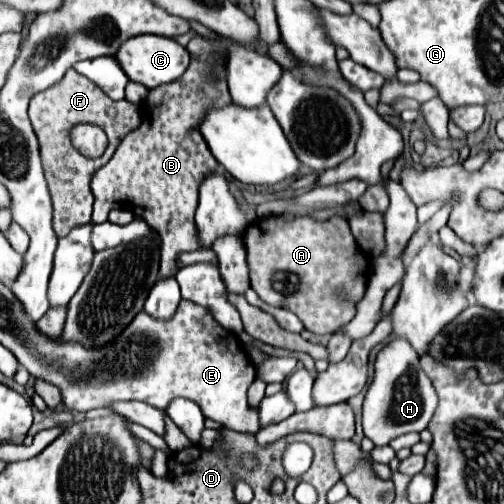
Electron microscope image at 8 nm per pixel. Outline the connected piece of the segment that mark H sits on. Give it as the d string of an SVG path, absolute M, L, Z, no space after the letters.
M392 339L376 357L374 379L364 399L362 427L364 435L374 445L388 445L394 437L426 429L436 409L436 393L430 379L420 371L418 353L410 347L406 339Z

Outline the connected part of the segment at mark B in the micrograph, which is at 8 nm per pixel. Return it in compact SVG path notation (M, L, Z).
M192 37L186 45L192 61L184 75L184 79L178 79L176 83L160 85L152 89L146 97L144 105L144 119L138 129L130 131L116 147L114 157L96 171L92 177L92 193L94 193L94 213L92 221L102 223L108 221L108 213L112 209L124 209L134 213L136 217L144 219L152 229L158 231L162 239L162 261L160 261L160 277L168 279L178 273L178 255L186 251L198 251L202 249L202 243L198 239L198 227L194 221L194 211L198 207L198 187L204 175L218 169L218 161L210 153L202 133L200 123L208 115L210 109L222 109L232 103L230 91L228 91L228 79L226 79L226 65L228 65L228 49L234 41L218 37L214 41L208 41L206 37Z

